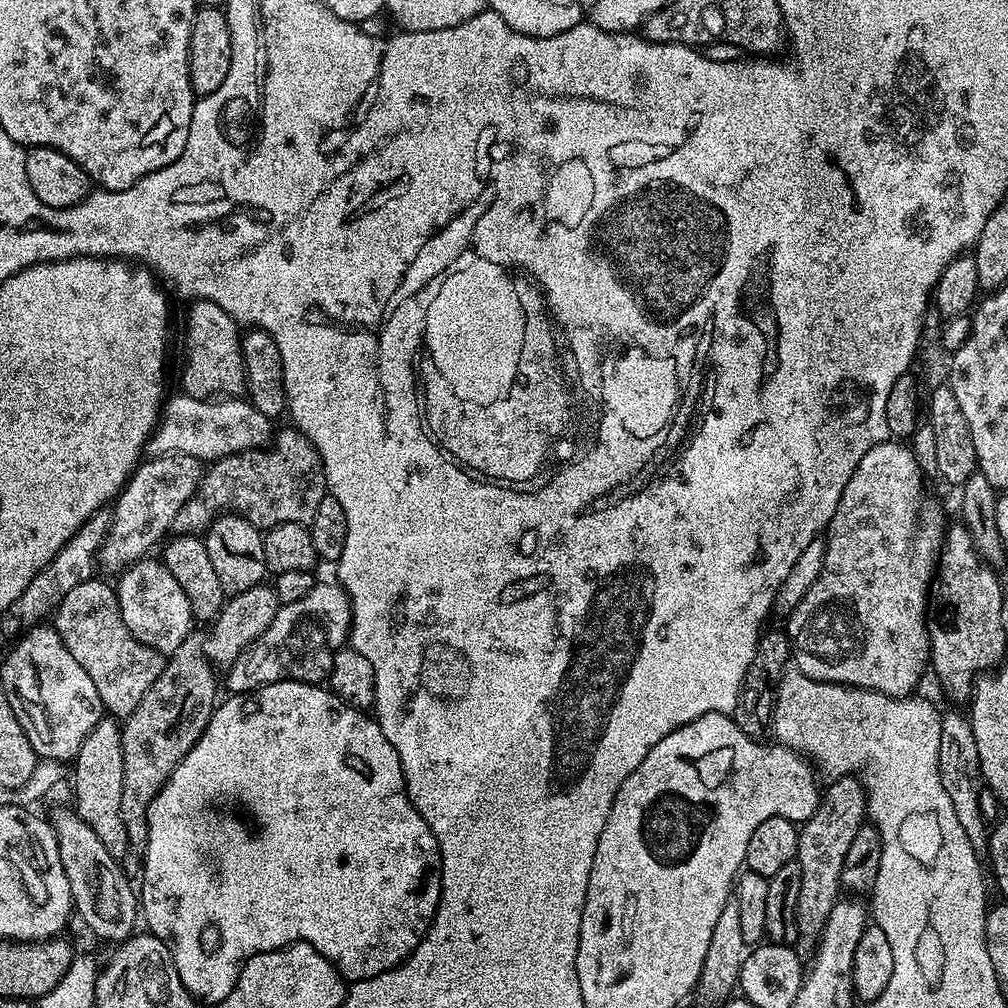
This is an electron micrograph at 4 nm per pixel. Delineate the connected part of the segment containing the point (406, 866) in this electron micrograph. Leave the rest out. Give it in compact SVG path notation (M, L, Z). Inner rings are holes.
M279 680L273 684L261 684L259 688L253 692L241 692L239 695L232 694L227 697L229 700L215 709L214 715L208 720L208 728L198 738L196 745L188 751L182 758L180 765L176 767L176 771L172 772L164 785L158 790L158 794L150 802L148 807L148 841L144 843L142 855L144 855L144 885L138 888L138 908L142 913L142 920L148 923L147 931L151 935L156 936L166 942L166 947L171 955L172 961L176 964L178 970L178 978L182 978L182 982L186 986L186 990L194 998L202 999L208 1003L208 1006L214 1006L222 998L226 998L226 994L230 994L230 990L234 990L234 986L238 982L238 974L240 967L244 962L250 959L254 954L262 954L269 952L273 948L284 948L287 944L295 944L297 940L305 940L310 946L314 946L314 950L318 950L318 954L322 954L329 962L335 966L336 971L344 977L345 981L353 980L369 980L371 976L377 976L383 972L389 972L391 968L397 968L402 963L402 958L407 957L409 951L420 944L422 938L428 933L428 925L435 918L436 907L440 901L440 851L438 850L438 842L434 838L430 826L426 826L426 822L422 818L422 814L418 814L418 810L410 802L406 791L406 781L404 778L404 767L400 761L398 750L394 750L390 746L390 742L386 738L386 734L382 734L379 724L370 722L363 711L358 708L346 706L333 691L320 684L307 684L301 680Z

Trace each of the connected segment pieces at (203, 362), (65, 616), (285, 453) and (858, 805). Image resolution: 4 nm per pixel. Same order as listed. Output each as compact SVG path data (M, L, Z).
M193 299L188 308L188 317L184 320L184 388L189 396L199 400L209 398L240 398L246 392L246 370L242 358L241 325L222 306L218 306L213 300Z
M99 578L74 586L55 608L54 627L66 650L74 654L78 666L90 674L90 682L94 682L94 690L98 690L101 709L112 718L134 714L134 706L142 702L146 690L150 690L158 674L162 674L166 656L130 634L120 613L115 587Z
M287 427L281 432L279 429L271 443L263 448L251 448L248 452L235 452L222 457L221 460L211 461L201 475L199 486L186 502L186 506L182 506L178 514L174 514L171 531L178 536L203 533L217 516L226 512L235 512L237 516L246 518L253 526L261 530L286 522L311 525L314 510L318 510L318 502L322 502L322 498L326 495L324 463L316 447L308 441L307 436L300 433L299 428Z
M855 775L841 776L829 784L832 785L823 789L815 814L798 828L800 837L795 861L802 870L802 890L798 892L796 935L799 937L799 951L804 954L815 949L826 926L826 918L841 895L842 862L846 862L854 834L858 834L866 822L868 810L866 789Z

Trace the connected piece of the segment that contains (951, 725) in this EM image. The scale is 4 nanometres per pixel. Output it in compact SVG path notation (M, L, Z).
M944 712L941 715L940 729L942 738L939 739L939 774L942 778L943 789L949 795L958 822L970 839L977 855L985 855L988 851L988 837L990 830L986 826L985 813L980 806L980 755L978 754L977 742L974 739L974 732L971 721L956 712Z

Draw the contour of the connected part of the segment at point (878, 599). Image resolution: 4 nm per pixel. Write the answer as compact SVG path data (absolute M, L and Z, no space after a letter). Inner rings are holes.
M885 442L874 446L870 450L866 450L866 454L862 458L862 462L858 462L858 466L854 470L854 474L850 474L850 482L846 482L846 490L842 490L842 498L838 502L838 510L834 510L834 518L828 523L826 529L826 558L822 562L822 572L818 574L818 578L814 578L814 586L810 586L806 590L806 594L802 598L802 602L798 602L798 606L792 611L791 616L786 620L786 631L788 634L788 643L792 645L791 659L794 661L795 667L800 669L804 676L809 676L815 680L821 680L827 684L846 684L849 688L868 688L871 692L880 692L884 696L893 698L908 698L919 689L922 677L930 668L930 645L928 642L928 620L926 617L930 612L930 588L898 588L896 594L886 594L884 586L876 586L876 582L872 582L872 550L862 546L872 546L872 530L868 528L866 532L862 530L862 516L864 514L872 514L872 494L886 494L884 488L898 488L894 484L898 482L910 482L912 488L918 486L926 486L925 473L918 466L918 462L914 458L911 447L904 442Z

